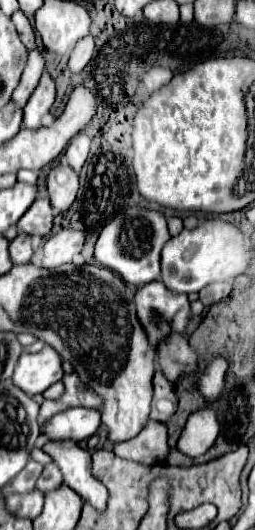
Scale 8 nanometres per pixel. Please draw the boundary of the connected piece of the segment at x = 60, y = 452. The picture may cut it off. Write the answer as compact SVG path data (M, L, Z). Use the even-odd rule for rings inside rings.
M48 441L44 445L44 453L52 457L52 461L60 467L64 475L64 483L72 487L80 497L84 497L98 511L106 509L108 493L106 487L96 481L90 473L90 451L82 443L74 441Z

